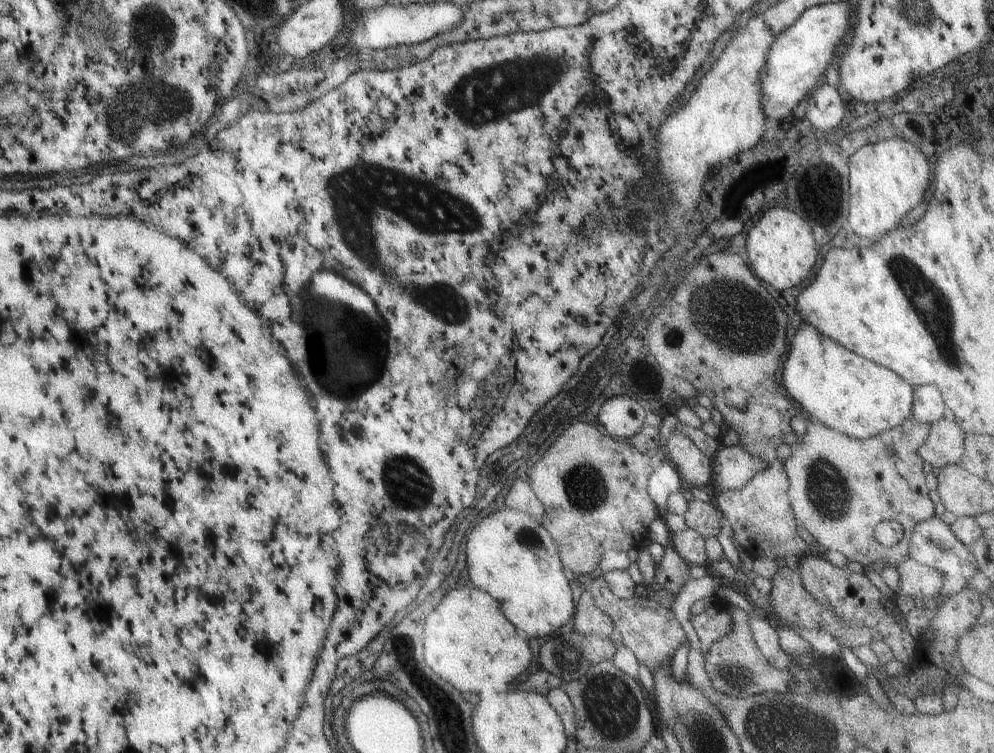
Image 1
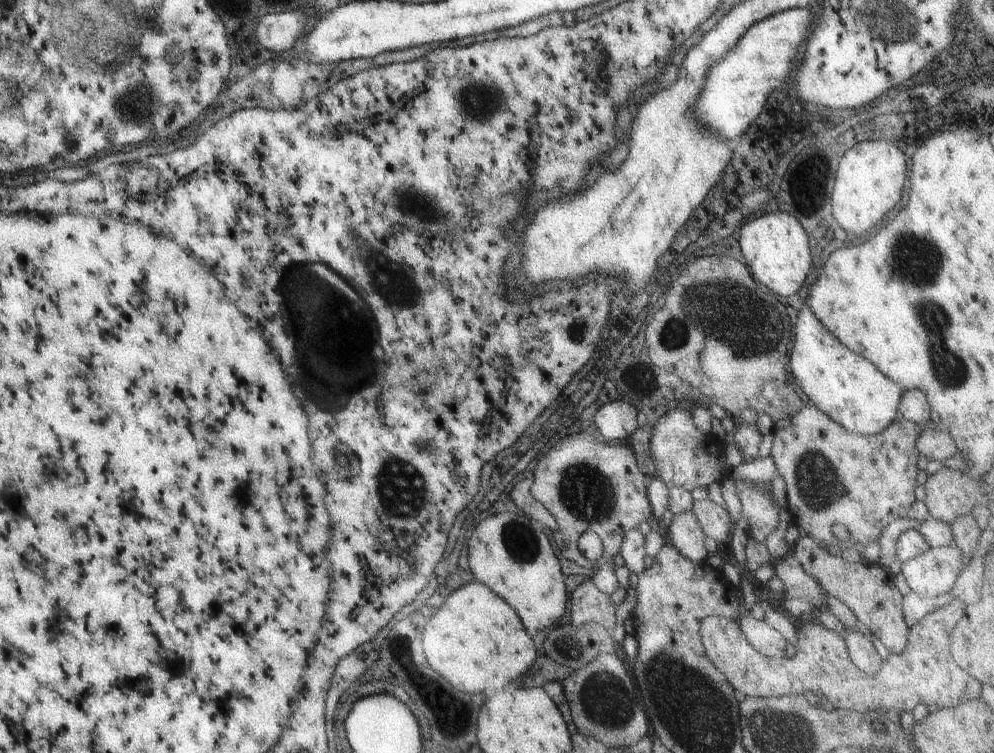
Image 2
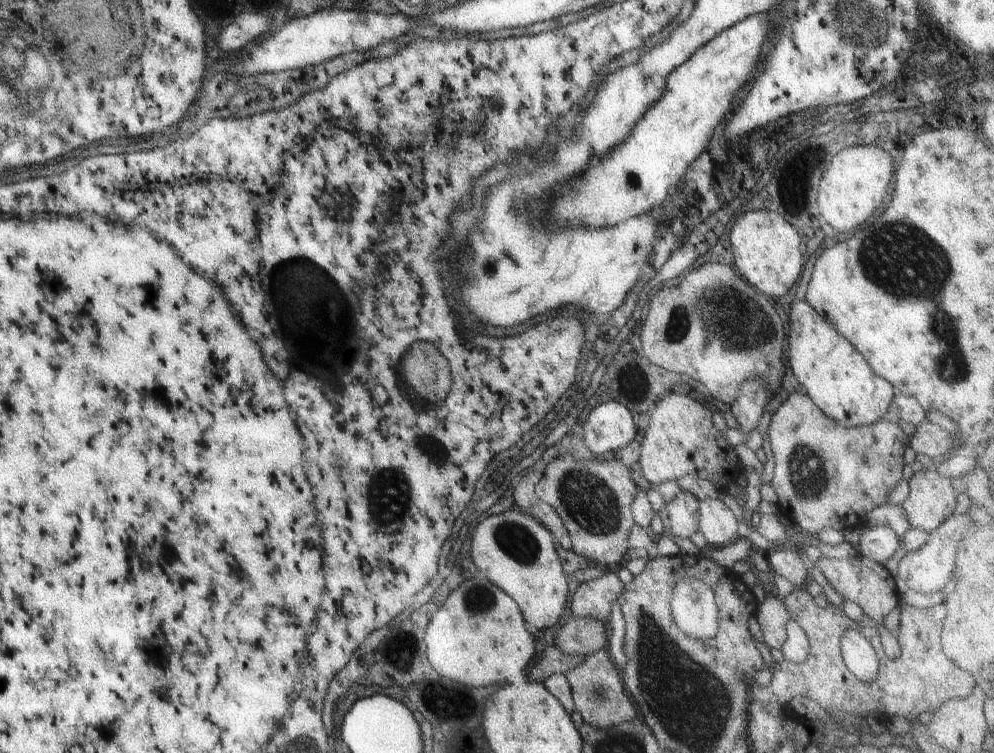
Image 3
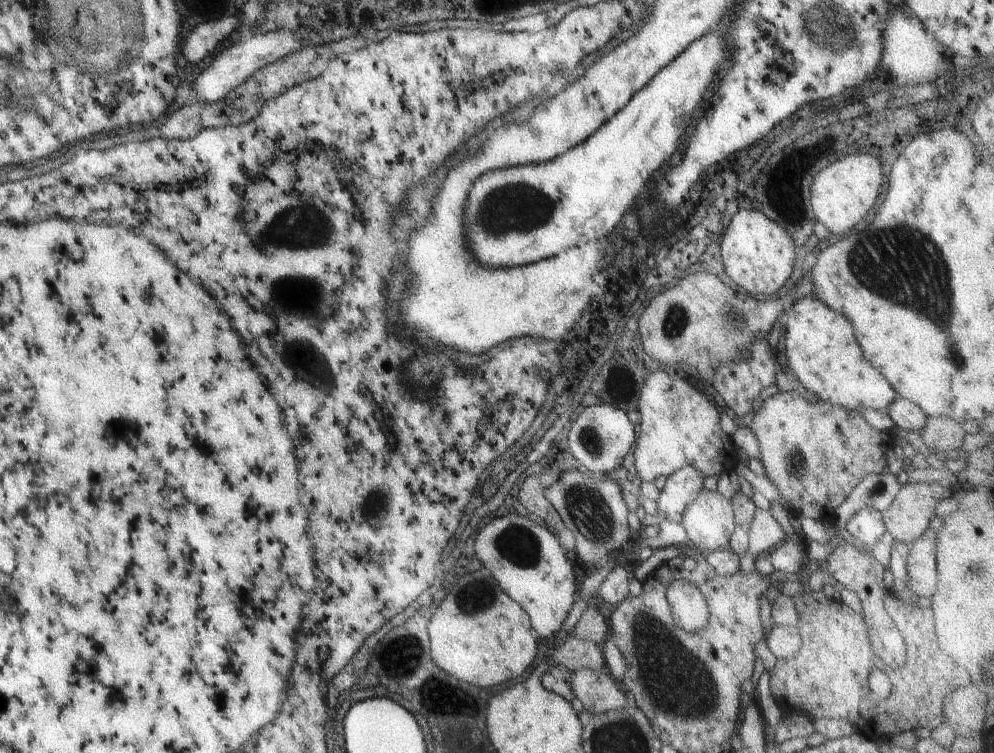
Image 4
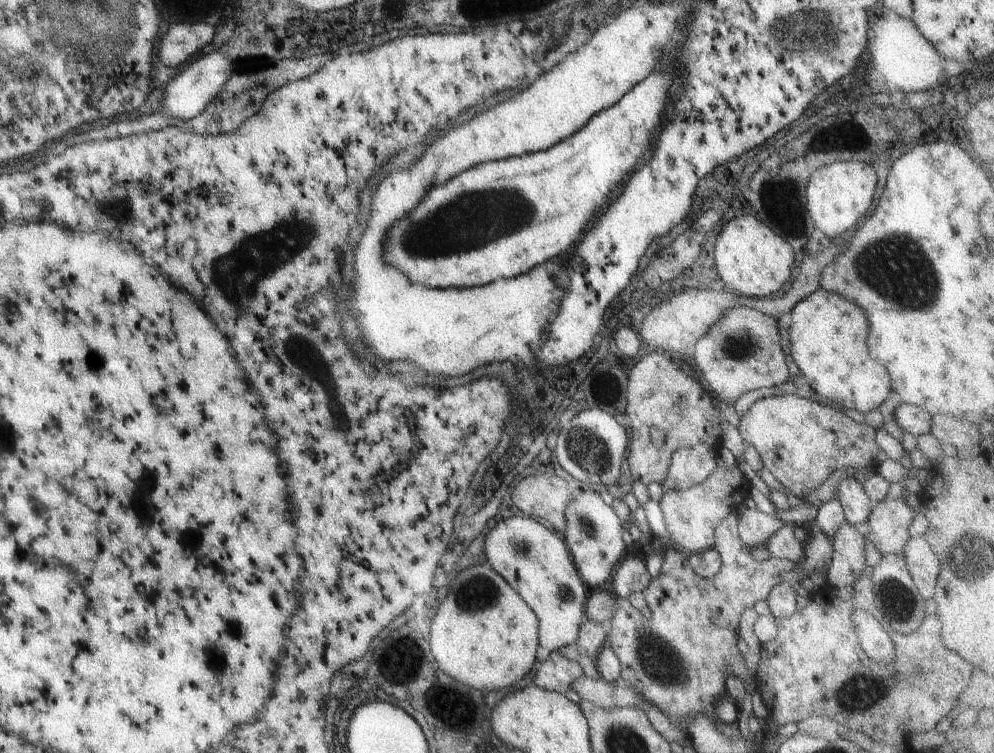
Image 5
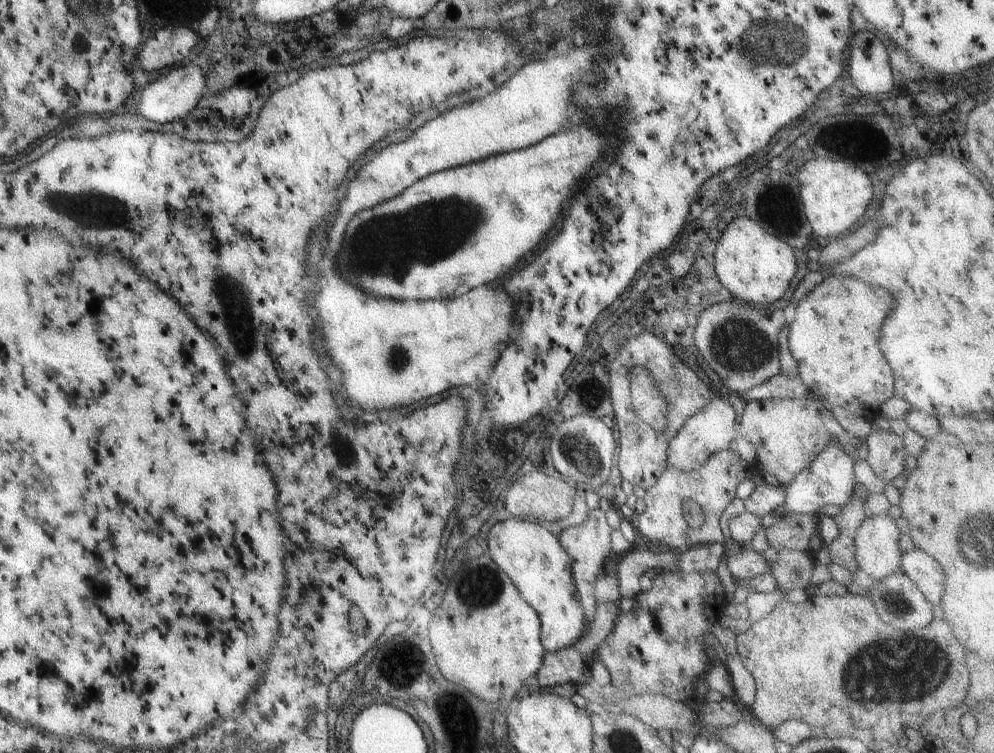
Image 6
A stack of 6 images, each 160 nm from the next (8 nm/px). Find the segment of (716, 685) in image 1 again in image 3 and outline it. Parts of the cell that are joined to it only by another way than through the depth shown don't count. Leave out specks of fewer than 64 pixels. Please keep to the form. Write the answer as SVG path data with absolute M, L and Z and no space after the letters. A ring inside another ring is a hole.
M804 586L794 590L782 598L780 602L787 614L805 634L808 641L807 657L800 662L776 662L771 674L771 680L765 686L757 686L750 681L748 697L752 701L763 704L775 702L785 704L794 697L805 697L815 702L825 712L831 714L840 711L857 717L857 702L859 714L885 714L885 716L917 720L922 714L929 716L937 708L951 698L965 698L973 688L973 678L961 672L951 660L942 654L940 633L945 618L945 608L941 604L914 608L900 606L899 628L897 630L897 644L899 656L887 659L880 650L875 622L867 616L862 616L859 622L852 621L845 616L840 606L833 606L822 599L811 596ZM845 630L859 632L877 656L878 672L869 682L858 680L850 674L843 665L840 656L839 642Z

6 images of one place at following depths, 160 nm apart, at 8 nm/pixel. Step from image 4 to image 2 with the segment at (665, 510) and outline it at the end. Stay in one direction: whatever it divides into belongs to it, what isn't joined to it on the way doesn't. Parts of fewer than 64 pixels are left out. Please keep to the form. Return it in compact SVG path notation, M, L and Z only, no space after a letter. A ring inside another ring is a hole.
M675 513L665 528L667 542L675 547L683 558L701 563L706 558L703 540L705 538L696 518L687 513Z

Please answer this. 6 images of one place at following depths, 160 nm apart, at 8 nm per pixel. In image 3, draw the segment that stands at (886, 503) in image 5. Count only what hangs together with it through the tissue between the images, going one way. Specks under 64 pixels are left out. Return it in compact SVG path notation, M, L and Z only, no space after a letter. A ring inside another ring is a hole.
M923 468L907 482L907 496L899 506L908 528L929 533L955 513L955 502L949 479L939 476L934 468Z

